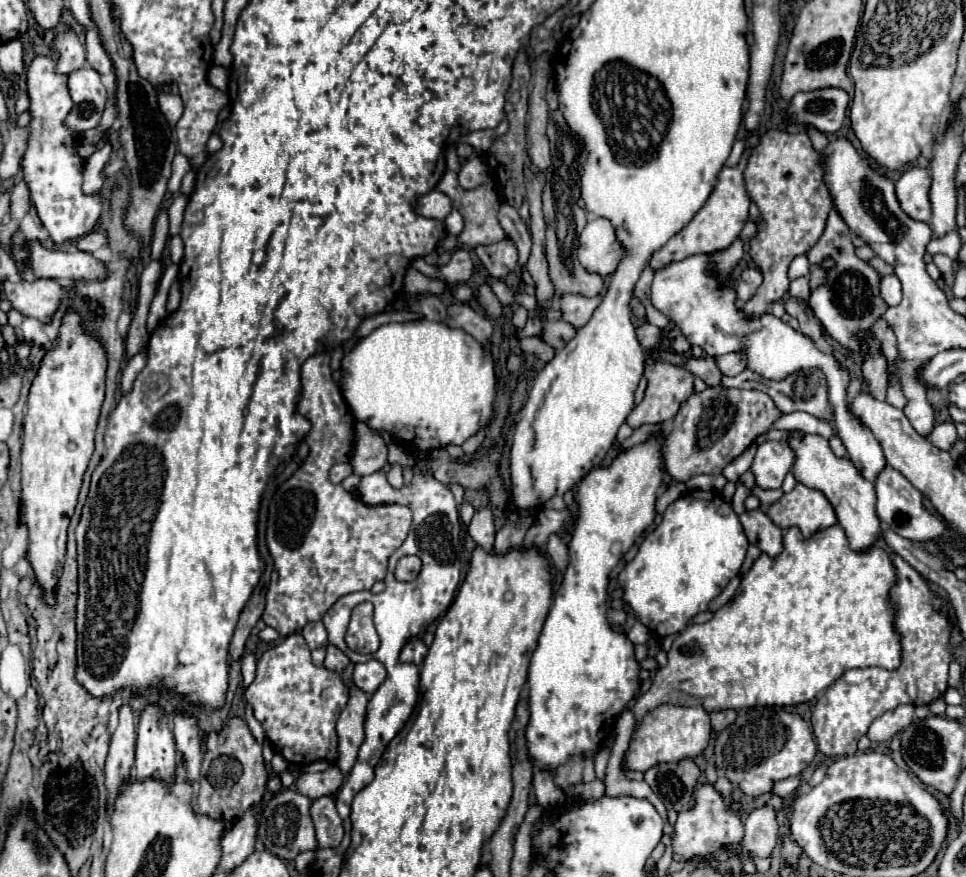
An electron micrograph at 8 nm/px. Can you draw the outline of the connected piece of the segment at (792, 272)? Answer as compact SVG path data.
M800 255L800 257L796 257L796 259L790 263L788 277L790 277L790 279L798 279L798 277L802 277L802 275L808 275L808 271L810 271L810 263L808 263L808 259L806 259L804 255Z

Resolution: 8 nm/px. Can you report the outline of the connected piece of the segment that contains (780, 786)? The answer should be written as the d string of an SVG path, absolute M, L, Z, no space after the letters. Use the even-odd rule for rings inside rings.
M802 775L788 777L788 779L784 779L784 781L778 781L778 783L774 785L772 793L774 793L774 795L780 795L780 797L784 797L784 799L790 799L790 797L796 793L796 789L800 787L800 783L802 783Z

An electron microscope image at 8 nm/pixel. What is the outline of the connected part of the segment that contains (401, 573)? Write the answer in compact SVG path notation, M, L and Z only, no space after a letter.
M414 555L404 557L396 565L396 579L398 581L412 581L418 577L420 567L422 567L422 561L418 557L414 557Z

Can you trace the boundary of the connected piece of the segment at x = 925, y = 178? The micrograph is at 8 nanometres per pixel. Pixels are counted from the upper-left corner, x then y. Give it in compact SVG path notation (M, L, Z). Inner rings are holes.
M912 167L902 173L902 177L896 181L896 195L900 201L900 207L906 215L910 215L916 221L930 223L932 219L932 207L930 207L930 173L922 167Z

